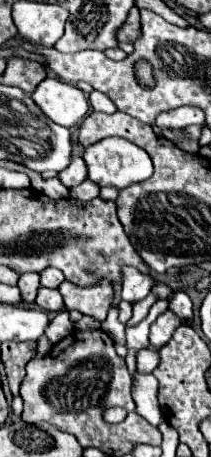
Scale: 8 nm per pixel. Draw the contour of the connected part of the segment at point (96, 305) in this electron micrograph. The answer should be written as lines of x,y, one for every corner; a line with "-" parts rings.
99,279
89,287
79,287
65,281
59,287
59,293
63,295
67,309
77,309
83,315
93,317
95,321
105,321
107,311
113,305
113,285
107,279

